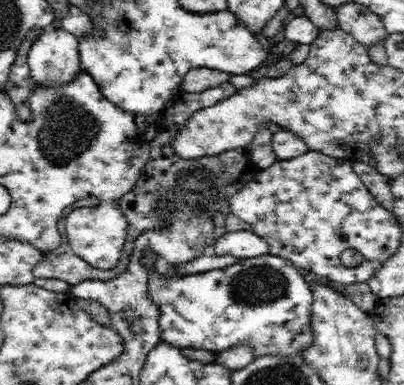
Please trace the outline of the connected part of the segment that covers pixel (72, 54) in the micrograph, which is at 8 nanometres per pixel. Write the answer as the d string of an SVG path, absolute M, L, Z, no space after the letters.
M54 25L38 33L27 58L33 81L46 87L69 83L82 71L78 37Z

